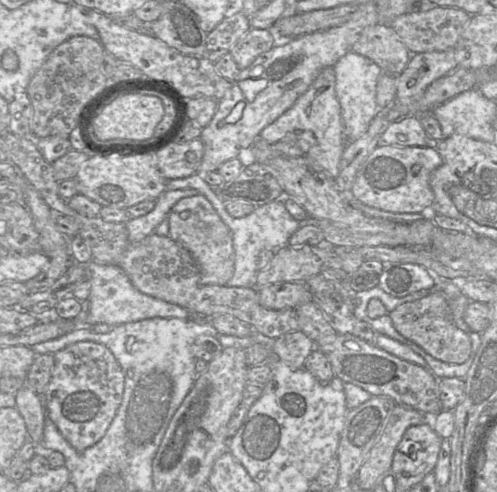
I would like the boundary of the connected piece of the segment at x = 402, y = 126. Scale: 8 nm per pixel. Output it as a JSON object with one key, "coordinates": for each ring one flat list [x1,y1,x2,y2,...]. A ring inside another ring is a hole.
{"coordinates":[[411,116,391,122,381,137,380,145,436,148,438,143,425,132,419,116]]}

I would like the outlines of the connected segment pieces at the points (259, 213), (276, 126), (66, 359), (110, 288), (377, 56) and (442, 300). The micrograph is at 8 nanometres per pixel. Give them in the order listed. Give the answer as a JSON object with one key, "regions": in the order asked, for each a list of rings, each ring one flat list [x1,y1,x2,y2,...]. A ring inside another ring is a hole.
{"regions":[[[194,174,186,178,178,178,167,181,165,191,175,189,196,189,200,195,203,195,212,204,214,209,226,226,230,229,233,240,233,248,235,253,234,273,226,282,228,287,255,287,254,283,259,273,257,270,257,262,260,254,268,250,280,250,288,245,289,238,297,231,302,223,294,219,285,207,283,200,276,200,264,206,255,208,250,214,234,218,226,211,225,203,219,199,215,193,215,188,209,186,203,179,202,174]],[[333,67,324,68,296,102,259,134,260,140,271,145,281,140,297,140,306,157,316,162,333,179,339,174,340,161,348,145,335,86]],[[82,341,82,342,71,344,65,347,64,349,61,349,56,353,54,353,54,366,52,369,51,379,46,388,46,392,44,396,46,415,54,422,59,432,73,448,75,448,76,450,84,450,85,448,90,447,95,443,97,443,106,433,108,427,110,426,121,404,123,392,124,392,124,382,125,382,125,377,124,377,123,370,119,365,118,361,116,360,115,356,113,355,113,353,106,346,102,344,94,343,94,342,88,342,88,341]],[[95,263,86,265,88,267,91,291,88,303,87,301,81,302,83,306,83,325,104,323,110,326,117,326,157,317,188,319,188,316,192,315,178,305,141,293,132,285,127,275,118,266,98,265]],[[389,24,364,29,351,51,369,58,381,68,383,74,390,75,400,75,412,56]],[[437,291,419,300,402,304,390,313,390,317,399,334,419,345,432,357,449,364,462,364,470,358,470,330,455,325,449,300,443,292]]]}

